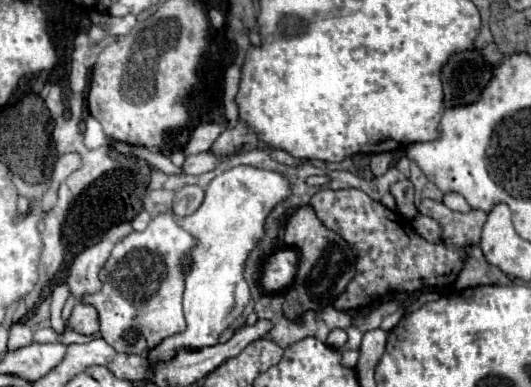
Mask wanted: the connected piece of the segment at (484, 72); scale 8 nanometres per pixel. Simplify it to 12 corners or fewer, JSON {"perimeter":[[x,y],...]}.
{"perimeter":[[478,50],[442,68],[444,106],[476,102],[492,66]]}

